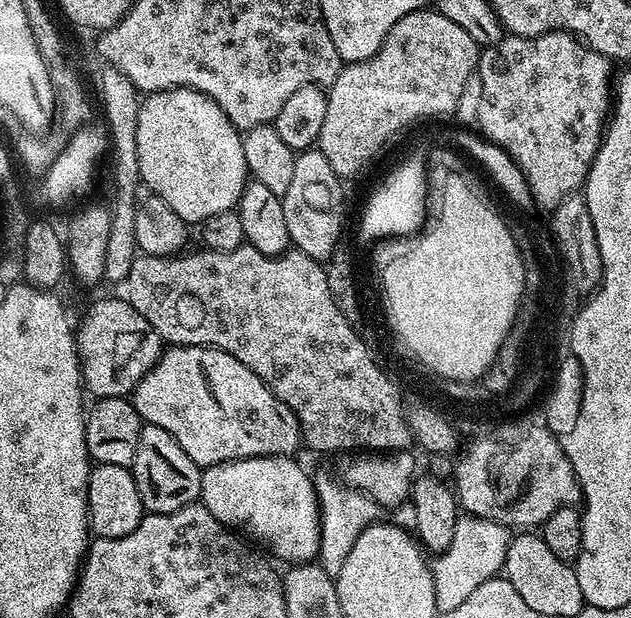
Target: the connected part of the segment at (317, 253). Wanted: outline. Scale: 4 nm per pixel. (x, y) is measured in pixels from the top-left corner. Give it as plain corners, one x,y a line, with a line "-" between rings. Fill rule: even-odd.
307,150
295,155
292,183
282,195
284,223
288,225
291,245
297,251
308,254
308,258
326,262
334,249
339,247
341,240
338,239
342,236
342,184
322,152

